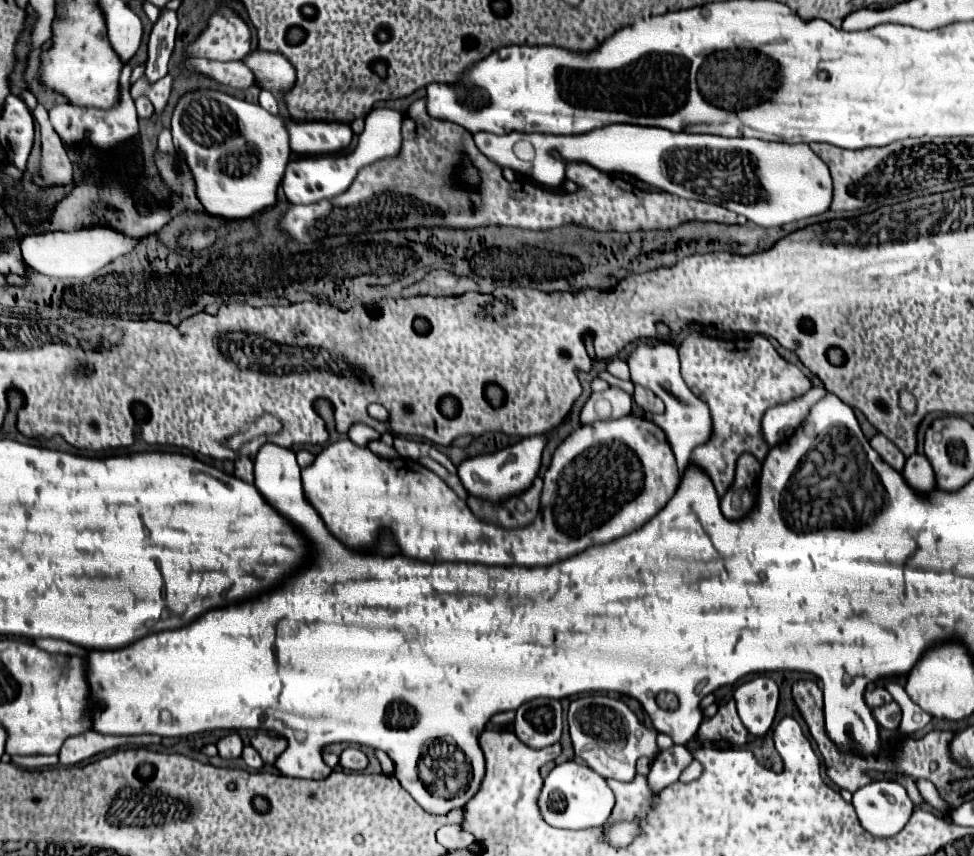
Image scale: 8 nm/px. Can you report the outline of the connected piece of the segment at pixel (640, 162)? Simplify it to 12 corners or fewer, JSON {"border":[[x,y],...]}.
{"border":[[612,124],[474,134],[548,188],[568,162],[772,228],[830,208],[808,144]]}

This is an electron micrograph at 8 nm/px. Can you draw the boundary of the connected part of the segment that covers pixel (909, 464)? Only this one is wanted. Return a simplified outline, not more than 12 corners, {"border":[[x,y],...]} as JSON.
{"border":[[924,454],[906,458],[902,476],[918,494],[936,490],[934,470]]}

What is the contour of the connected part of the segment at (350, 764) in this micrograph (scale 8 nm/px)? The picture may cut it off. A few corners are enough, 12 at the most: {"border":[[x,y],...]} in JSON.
{"border":[[346,748],[340,754],[342,768],[364,770],[366,754],[358,748]]}

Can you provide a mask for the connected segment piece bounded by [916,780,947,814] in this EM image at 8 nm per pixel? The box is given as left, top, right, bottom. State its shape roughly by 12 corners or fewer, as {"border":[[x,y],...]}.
{"border":[[918,780],[916,785],[926,803],[943,814],[947,804],[932,782]]}

